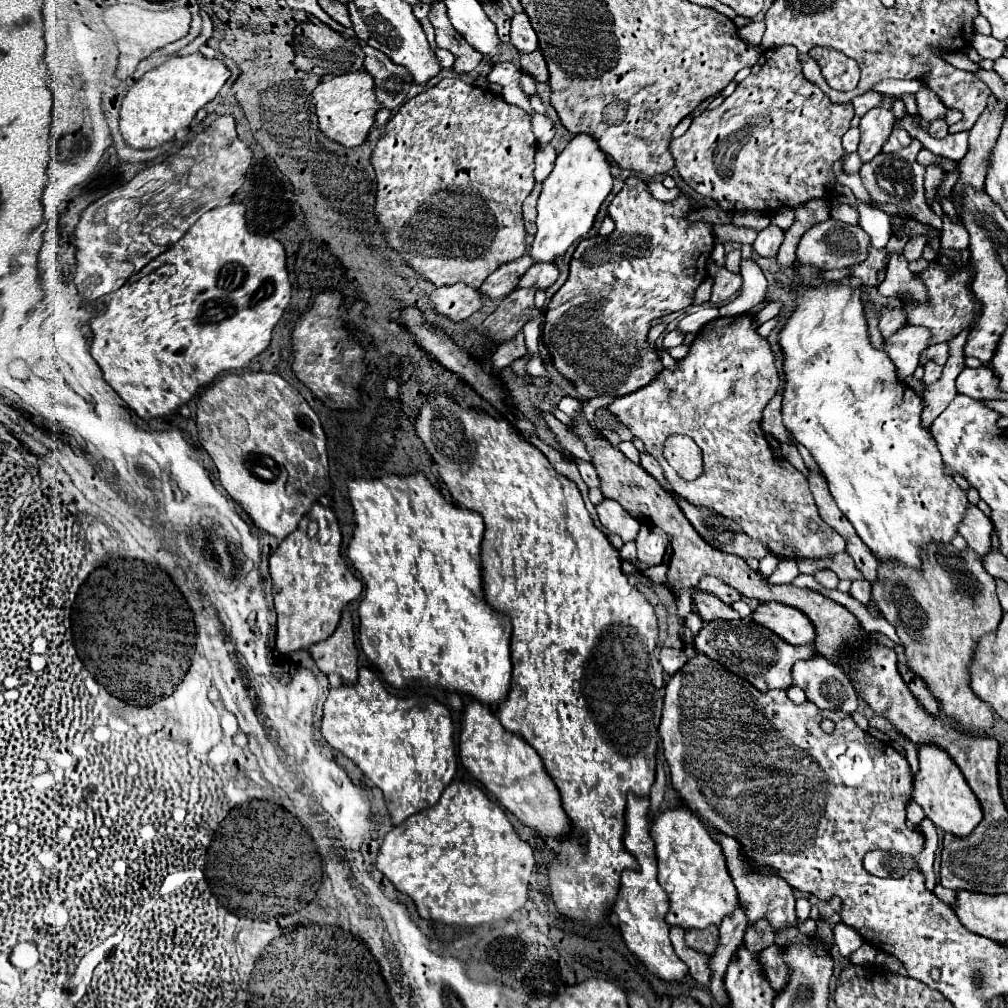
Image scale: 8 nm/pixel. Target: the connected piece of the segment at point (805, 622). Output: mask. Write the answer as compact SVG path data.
M762 603L754 613L752 619L776 635L780 635L784 641L792 645L804 645L812 643L816 639L816 629L812 627L812 621L794 607L782 605L782 603Z

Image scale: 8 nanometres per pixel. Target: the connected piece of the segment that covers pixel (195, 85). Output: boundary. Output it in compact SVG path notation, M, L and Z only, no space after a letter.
M200 53L170 57L162 65L150 69L148 73L144 73L130 87L130 91L126 93L126 97L122 101L120 133L122 133L124 141L134 149L154 149L154 147L160 147L160 145L172 141L178 131L188 131L188 127L190 127L192 119L196 117L196 113L218 95L218 91L224 87L228 77L230 77L230 71L220 59L208 59L208 57L200 55Z

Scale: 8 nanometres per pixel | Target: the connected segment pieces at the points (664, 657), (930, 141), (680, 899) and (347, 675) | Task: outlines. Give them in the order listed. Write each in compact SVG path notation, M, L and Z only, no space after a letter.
M666 647L660 649L658 659L660 659L660 663L668 675L674 675L676 671L680 671L680 667L684 667L688 661L688 657L684 655L682 649L666 649Z
M910 117L901 118L897 126L908 131L910 137L922 141L922 145L924 145L926 149L930 149L932 153L936 153L936 155L942 155L942 157L960 161L960 159L968 153L968 135L970 135L970 131L964 131L964 133L960 131L960 133L954 133L954 135L948 135L946 139L934 139L934 137L930 137L926 131L916 129L916 127L912 125L912 119L910 119Z
M686 805L662 811L650 827L650 837L656 847L658 883L670 897L666 921L684 929L720 925L720 921L738 905L738 895L728 873L722 847L704 827L700 817Z
M348 611L342 613L342 619L336 631L326 639L310 647L310 655L316 661L322 673L336 673L344 683L356 683L358 679L358 649L354 641L352 617Z

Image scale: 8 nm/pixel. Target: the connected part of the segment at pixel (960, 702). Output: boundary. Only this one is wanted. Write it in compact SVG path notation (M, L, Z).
M932 543L922 555L922 569L924 571L914 571L910 567L902 567L896 563L880 563L878 579L876 583L872 583L874 603L878 605L882 615L896 627L896 633L904 647L908 669L926 683L928 691L940 703L942 713L948 719L954 719L966 731L992 729L994 709L974 695L970 687L970 663L978 639L982 635L994 633L1004 615L996 597L994 577L984 571L980 555L976 555L972 549L958 551L950 543Z

